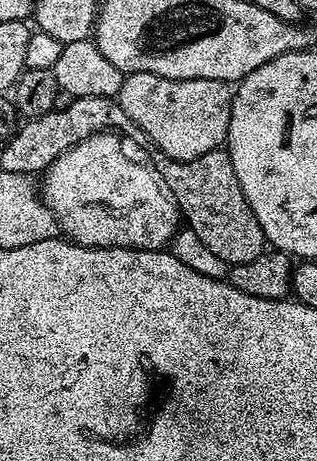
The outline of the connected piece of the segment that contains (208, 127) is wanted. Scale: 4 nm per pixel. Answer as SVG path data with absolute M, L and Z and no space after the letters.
M138 72L125 77L118 101L133 127L140 129L163 157L189 162L227 143L233 93L229 83L218 80L174 80Z

